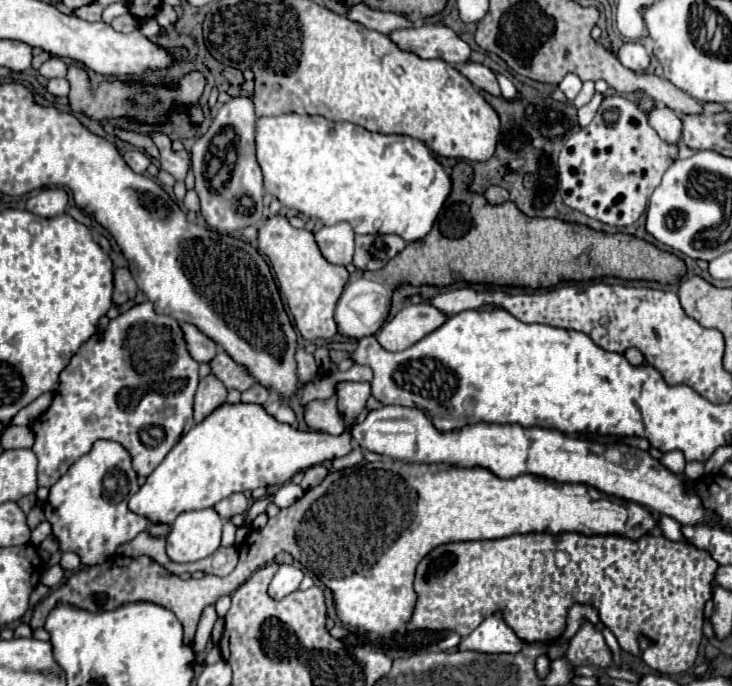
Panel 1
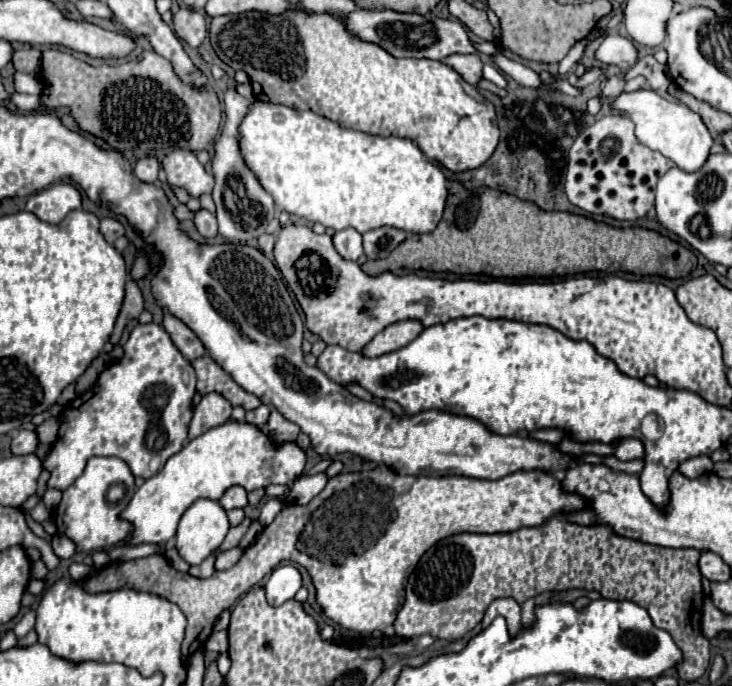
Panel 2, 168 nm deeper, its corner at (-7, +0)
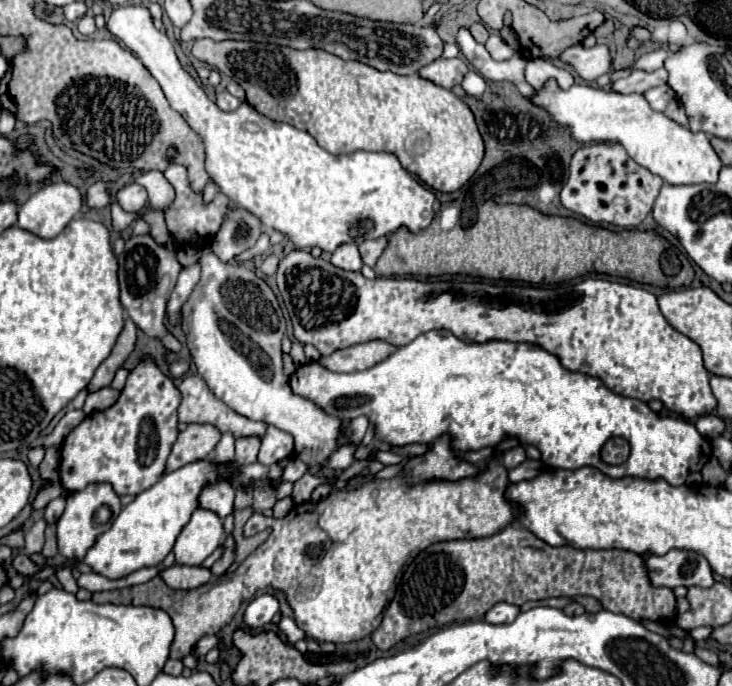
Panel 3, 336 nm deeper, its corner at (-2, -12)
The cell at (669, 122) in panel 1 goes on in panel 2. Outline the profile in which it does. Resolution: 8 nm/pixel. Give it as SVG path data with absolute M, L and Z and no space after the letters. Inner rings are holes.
M634 90L634 92L622 92L618 98L610 100L608 106L612 112L626 114L634 122L636 138L640 144L646 144L648 148L670 158L680 170L696 172L708 160L710 150L714 146L714 138L708 132L702 118L696 112L692 112L686 104L668 102L662 96L658 96L654 90Z

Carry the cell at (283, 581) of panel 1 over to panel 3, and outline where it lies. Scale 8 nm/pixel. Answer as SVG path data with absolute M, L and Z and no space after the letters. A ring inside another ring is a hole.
M273 594L257 596L245 610L245 626L251 630L259 630L271 622L271 618L279 612L279 600Z

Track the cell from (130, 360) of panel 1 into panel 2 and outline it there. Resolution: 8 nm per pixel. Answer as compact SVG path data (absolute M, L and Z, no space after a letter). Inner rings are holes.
M144 324L136 326L124 344L124 358L110 368L106 368L96 384L70 402L60 416L60 432L58 444L52 446L50 454L44 460L44 468L50 470L48 488L66 490L86 468L86 462L92 456L116 456L126 460L132 468L134 476L148 478L158 472L158 468L186 442L188 424L192 418L192 398L196 394L196 374L192 372L190 362L178 352L172 344L168 332L164 332L158 324Z

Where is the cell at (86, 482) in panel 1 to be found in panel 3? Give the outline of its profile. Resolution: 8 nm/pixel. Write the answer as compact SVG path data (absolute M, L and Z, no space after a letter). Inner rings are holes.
M89 484L85 490L81 492L71 492L67 496L67 506L65 506L65 512L61 514L61 518L57 520L57 544L59 544L59 554L65 556L65 558L85 558L87 554L87 548L91 548L91 544L95 544L97 536L109 528L109 522L107 524L97 524L95 522L95 510L101 506L101 504L109 504L113 516L117 516L121 512L121 500L117 496L117 492L111 488L111 484Z

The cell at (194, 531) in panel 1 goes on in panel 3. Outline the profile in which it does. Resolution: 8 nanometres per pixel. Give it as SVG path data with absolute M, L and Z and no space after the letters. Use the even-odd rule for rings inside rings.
M197 508L187 522L187 526L177 536L173 554L177 564L201 566L203 560L215 552L215 548L223 542L223 522L215 512Z

